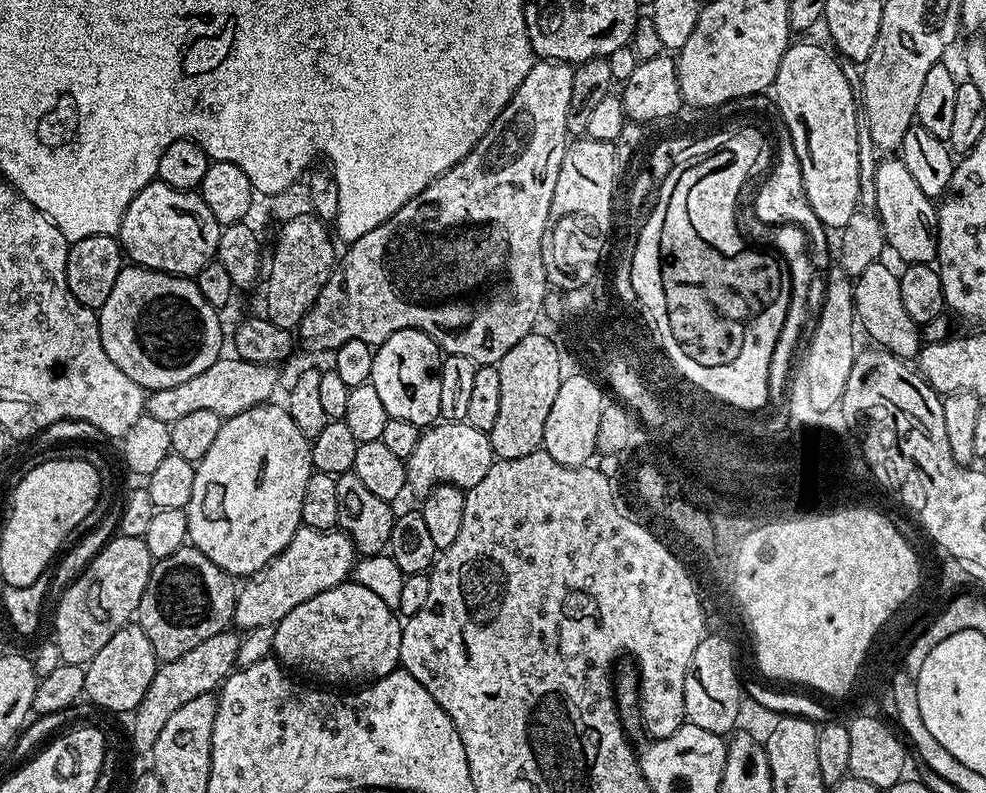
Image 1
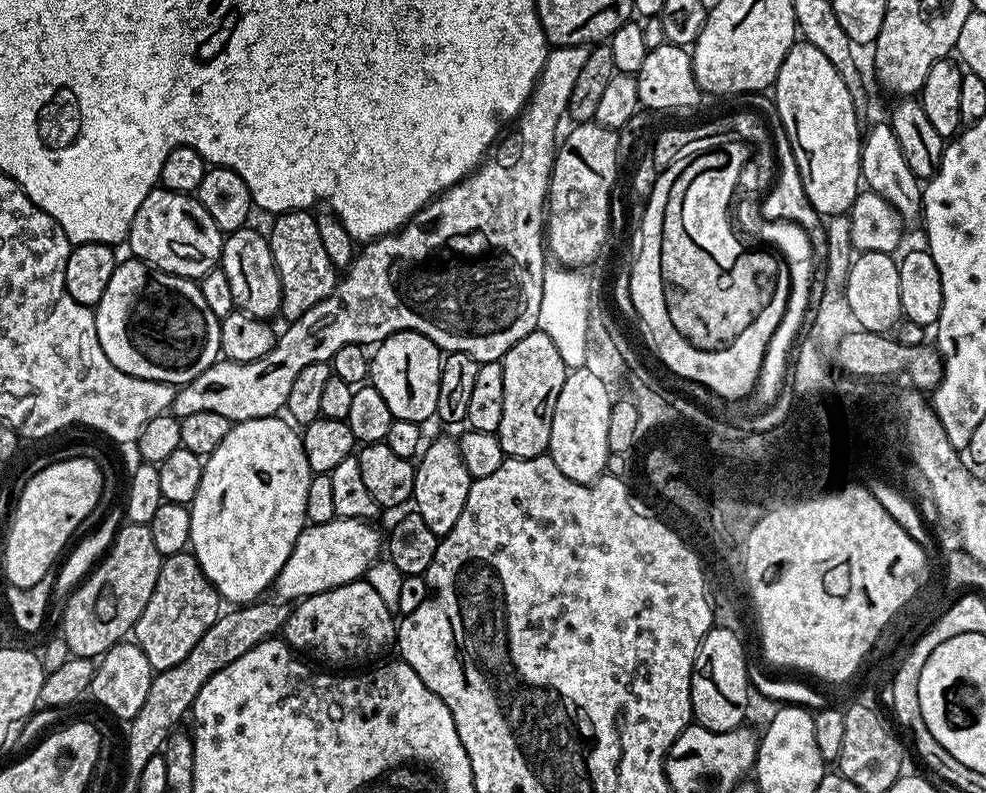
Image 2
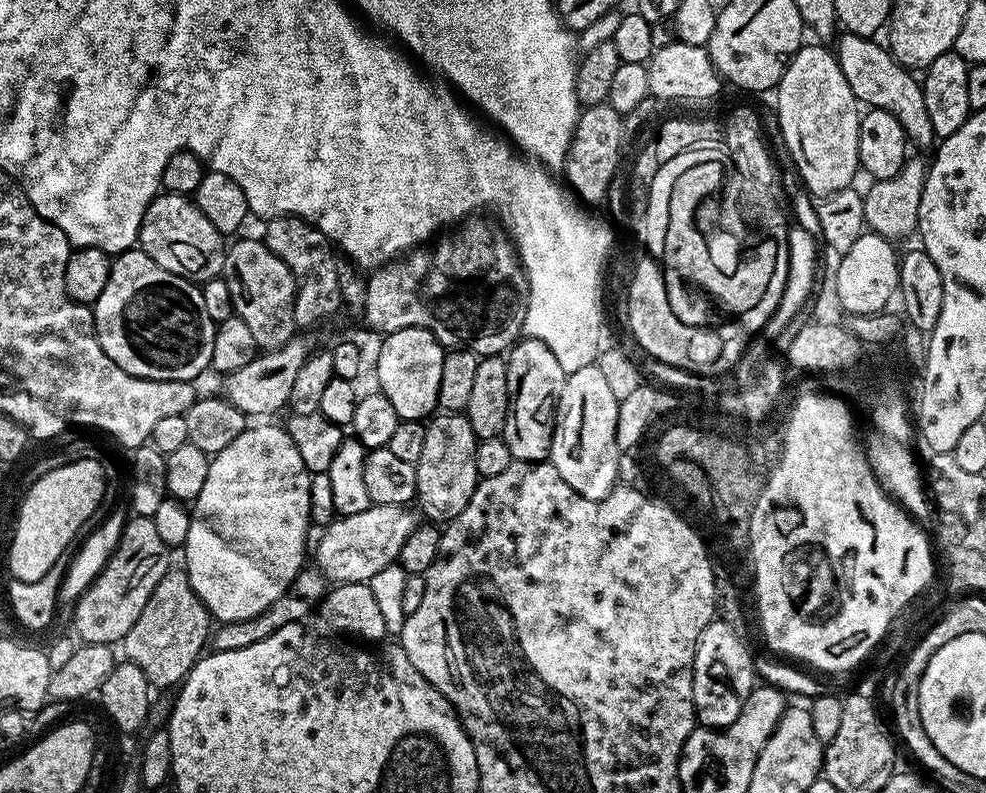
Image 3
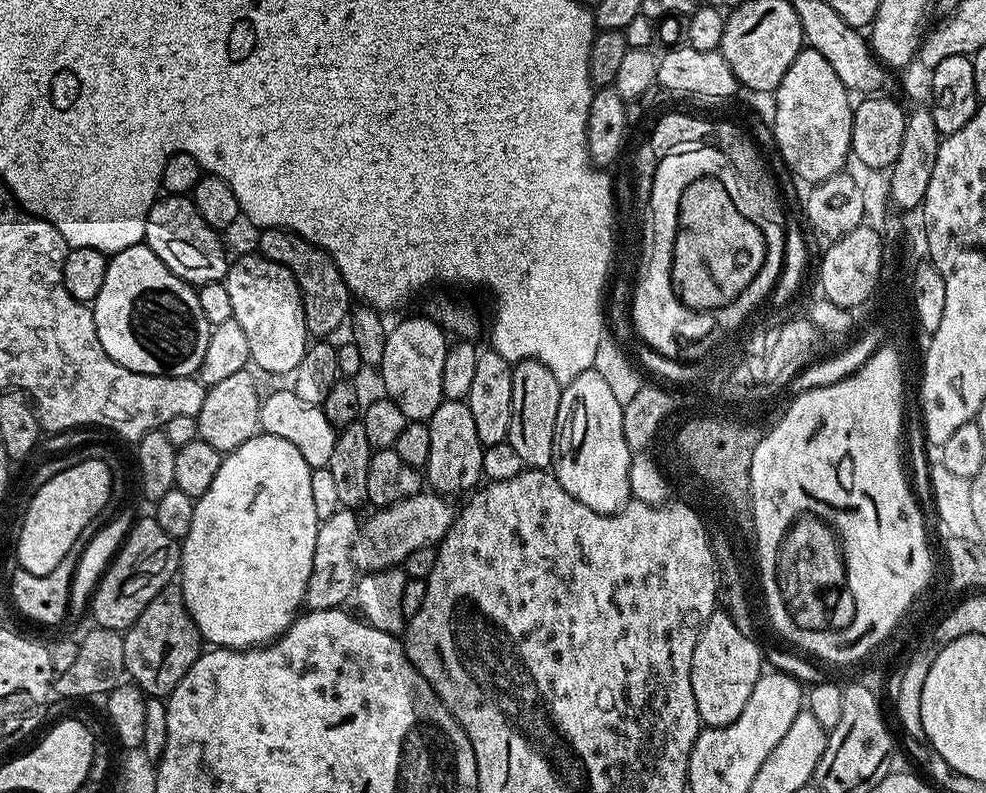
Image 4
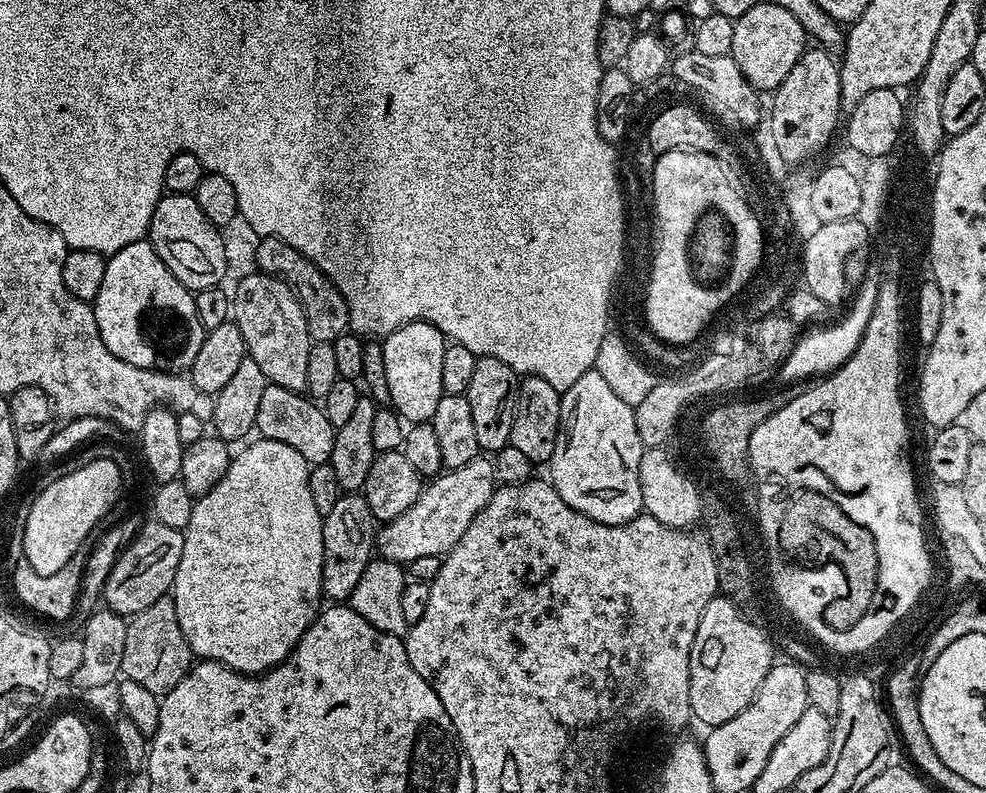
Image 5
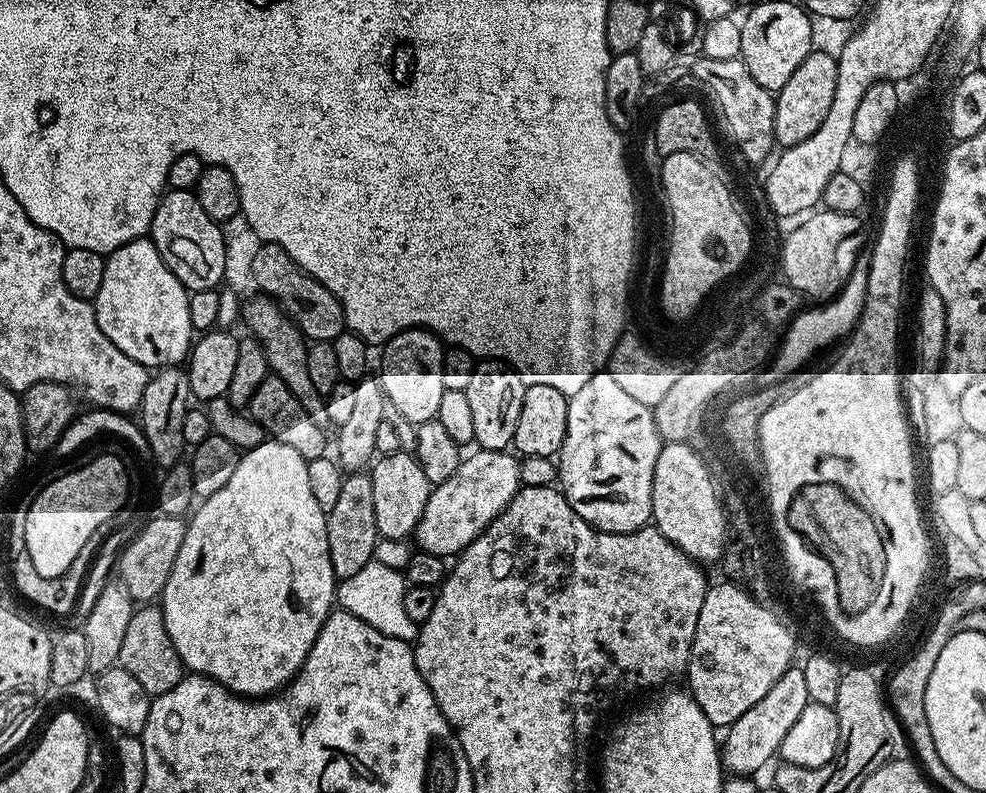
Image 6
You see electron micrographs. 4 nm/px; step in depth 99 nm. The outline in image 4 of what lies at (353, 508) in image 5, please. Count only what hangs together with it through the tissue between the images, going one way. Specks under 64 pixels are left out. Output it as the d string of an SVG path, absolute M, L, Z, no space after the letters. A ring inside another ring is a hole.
M339 508L330 518L320 521L318 539L314 541L314 566L310 566L310 582L304 595L303 607L309 612L344 608L353 599L358 569L352 560L352 544L360 530L361 521L351 508Z

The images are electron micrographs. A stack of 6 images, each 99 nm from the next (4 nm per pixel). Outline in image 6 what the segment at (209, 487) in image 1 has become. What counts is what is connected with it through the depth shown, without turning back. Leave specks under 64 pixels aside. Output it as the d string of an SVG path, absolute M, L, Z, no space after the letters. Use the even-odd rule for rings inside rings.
M271 438L264 439L258 446L247 449L241 455L230 482L226 482L226 486L218 490L218 494L205 496L195 505L187 526L186 538L182 538L182 550L178 550L178 558L174 558L174 570L170 570L170 578L162 593L166 630L170 634L170 642L174 642L174 650L178 650L180 661L189 673L209 676L211 680L216 680L231 692L235 692L237 696L263 698L279 692L285 684L289 684L296 677L302 662L306 662L306 654L310 654L310 646L314 646L318 630L322 630L326 618L333 612L336 599L338 581L334 574L334 566L330 566L328 517L310 491L308 461L291 446Z

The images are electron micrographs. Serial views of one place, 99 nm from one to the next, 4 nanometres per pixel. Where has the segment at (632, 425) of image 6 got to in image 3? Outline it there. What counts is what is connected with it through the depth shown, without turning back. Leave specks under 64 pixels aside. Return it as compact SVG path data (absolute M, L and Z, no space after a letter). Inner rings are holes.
M596 364L567 373L560 404L556 408L550 462L564 481L582 494L582 498L601 500L617 487L621 453L616 441L619 405Z

